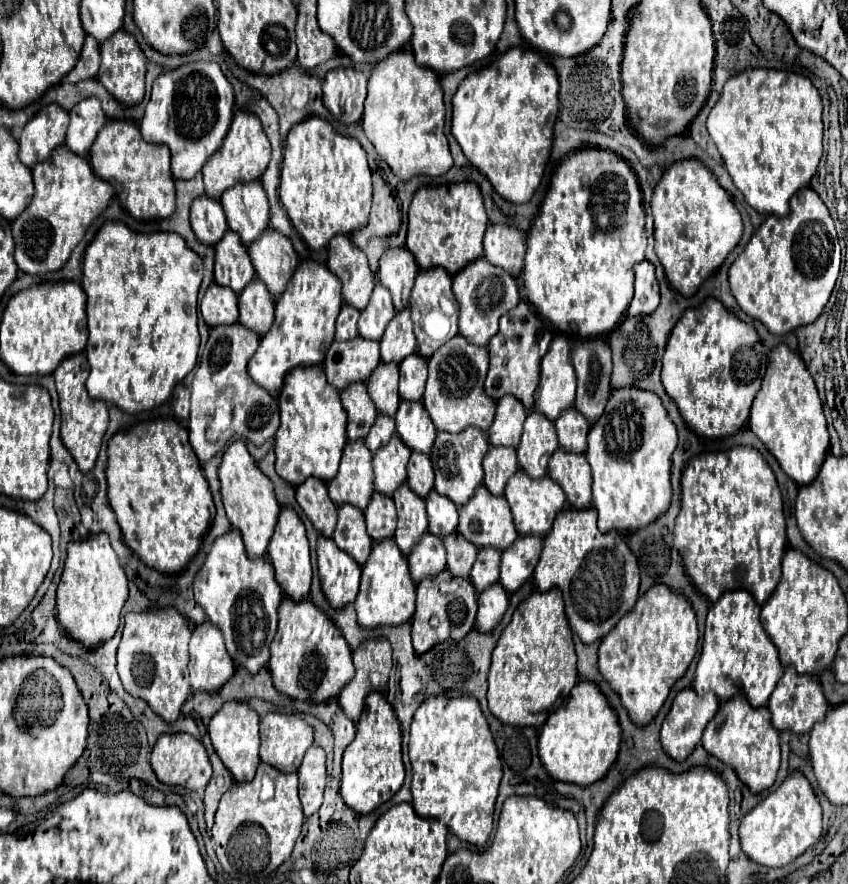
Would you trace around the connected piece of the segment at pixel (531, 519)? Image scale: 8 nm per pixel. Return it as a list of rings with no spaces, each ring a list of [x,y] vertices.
[[[522,468],[508,480],[504,496],[506,496],[508,504],[510,504],[510,510],[512,510],[512,516],[514,516],[514,524],[516,524],[516,530],[520,534],[540,534],[540,536],[548,534],[556,514],[566,504],[566,494],[564,494],[564,490],[560,488],[558,482],[552,482],[550,476],[530,478]]]

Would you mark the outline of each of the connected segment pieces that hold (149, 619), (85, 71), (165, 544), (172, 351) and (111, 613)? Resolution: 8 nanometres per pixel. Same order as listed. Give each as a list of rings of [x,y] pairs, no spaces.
[[[174,608],[126,614],[118,646],[118,674],[128,694],[142,698],[166,722],[176,722],[182,704],[192,694],[188,676],[188,642],[192,624]]]
[[[86,36],[82,54],[78,64],[68,72],[66,80],[68,82],[80,82],[80,80],[88,80],[88,78],[96,78],[98,76],[98,68],[100,68],[100,44],[96,42],[96,38]]]
[[[150,420],[118,430],[108,442],[108,500],[116,512],[124,542],[142,558],[144,564],[164,574],[180,572],[198,552],[212,518],[212,494],[202,466],[188,442],[188,430],[176,420]]]
[[[106,222],[92,238],[82,260],[82,288],[88,296],[88,344],[90,374],[86,390],[92,398],[106,400],[124,412],[138,414],[168,400],[174,384],[194,370],[200,350],[196,322],[196,298],[202,282],[200,256],[188,250],[184,238],[172,232],[140,234],[122,222]]]
[[[98,532],[98,534],[88,536],[86,540],[78,540],[78,542],[68,544],[68,558],[64,562],[64,572],[62,572],[62,578],[58,584],[58,594],[56,594],[56,610],[58,610],[56,618],[76,642],[84,644],[86,648],[94,648],[94,646],[110,640],[118,630],[120,610],[122,610],[126,598],[128,598],[126,574],[118,562],[116,552],[110,546],[108,534]]]

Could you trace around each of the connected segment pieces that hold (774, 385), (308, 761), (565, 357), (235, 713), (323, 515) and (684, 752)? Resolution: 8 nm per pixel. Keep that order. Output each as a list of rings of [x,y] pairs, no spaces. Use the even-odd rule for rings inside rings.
[[[778,344],[770,352],[762,388],[752,402],[748,426],[796,484],[806,486],[812,478],[816,478],[830,446],[826,418],[814,378],[810,376],[804,360],[786,344]]]
[[[312,746],[306,752],[298,768],[298,778],[300,778],[300,792],[298,792],[300,802],[304,814],[310,816],[322,804],[322,792],[326,782],[326,752],[320,746]]]
[[[556,336],[550,344],[548,354],[542,358],[540,364],[540,384],[534,392],[534,410],[542,412],[548,420],[554,422],[562,410],[574,404],[574,394],[576,394],[576,374],[570,364],[570,344],[566,338]]]
[[[226,702],[210,720],[208,726],[210,740],[216,754],[224,766],[232,772],[236,782],[252,782],[256,768],[260,764],[260,732],[258,732],[258,714],[246,702]]]
[[[308,478],[296,490],[296,500],[312,520],[314,528],[322,536],[332,536],[336,528],[336,510],[338,506],[328,496],[328,486],[320,478]]]
[[[692,688],[680,690],[680,692],[676,694],[674,702],[672,702],[672,708],[670,708],[670,712],[668,712],[664,724],[662,724],[662,736],[660,736],[660,740],[662,740],[664,752],[666,752],[670,758],[682,762],[682,760],[694,750],[694,746],[700,742],[702,732],[704,732],[704,726],[712,720],[712,716],[716,714],[718,706],[720,706],[720,700],[718,700],[712,692],[700,698]]]

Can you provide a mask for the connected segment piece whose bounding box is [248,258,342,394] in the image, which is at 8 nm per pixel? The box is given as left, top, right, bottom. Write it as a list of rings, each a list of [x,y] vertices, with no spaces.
[[[302,260],[288,282],[286,292],[276,300],[276,318],[272,328],[262,336],[256,354],[248,364],[248,374],[270,394],[278,394],[284,376],[296,366],[318,366],[334,340],[334,322],[342,308],[340,280],[330,274],[324,262]]]

